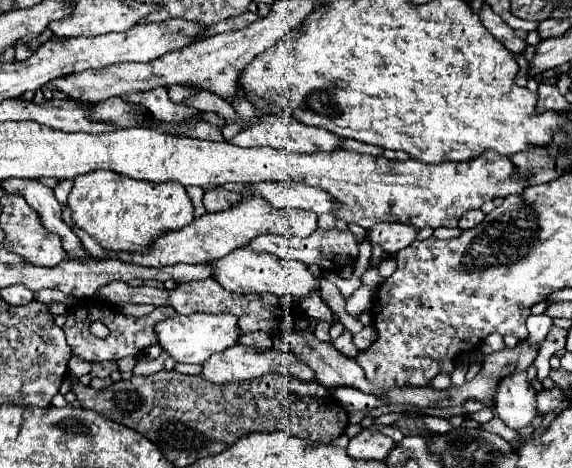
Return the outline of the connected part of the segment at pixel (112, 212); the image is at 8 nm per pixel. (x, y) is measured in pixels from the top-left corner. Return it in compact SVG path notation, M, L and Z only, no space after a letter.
M106 170L74 178L68 206L72 210L72 222L94 236L104 250L112 252L146 252L162 234L180 230L194 220L194 208L182 184L138 182Z

